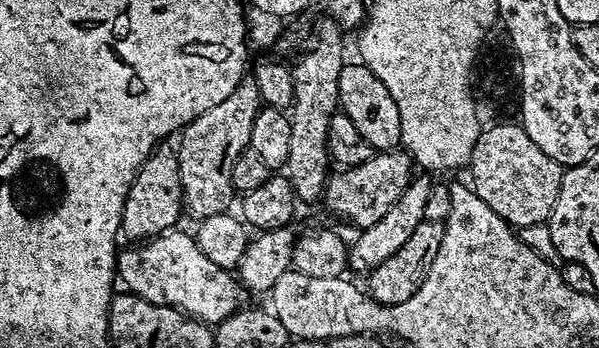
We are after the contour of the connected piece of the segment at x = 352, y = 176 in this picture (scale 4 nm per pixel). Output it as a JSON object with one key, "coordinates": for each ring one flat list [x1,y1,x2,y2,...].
{"coordinates":[[381,150,365,164,334,171,325,184,323,204,326,204,331,211,354,220,358,229,370,228,372,224,379,222,379,218,383,218,391,206,395,205,414,176,415,165,408,152]]}

